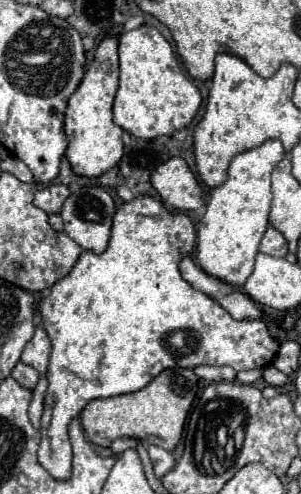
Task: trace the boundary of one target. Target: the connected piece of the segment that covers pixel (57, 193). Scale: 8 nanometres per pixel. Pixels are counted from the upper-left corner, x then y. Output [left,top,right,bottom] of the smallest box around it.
[33,183,69,213]

